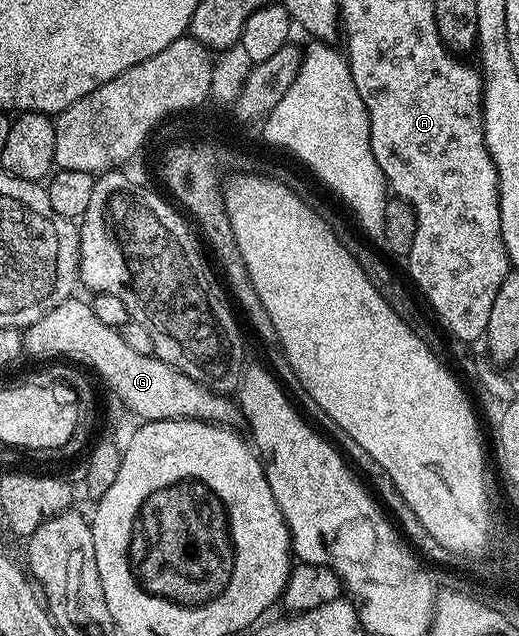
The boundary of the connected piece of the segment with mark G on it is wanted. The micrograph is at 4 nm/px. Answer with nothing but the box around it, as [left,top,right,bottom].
[23,296,237,424]

